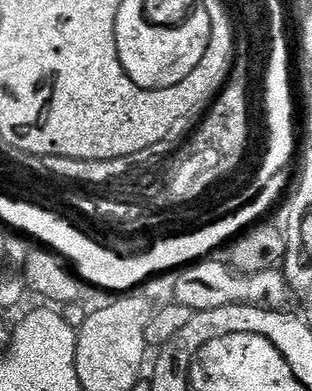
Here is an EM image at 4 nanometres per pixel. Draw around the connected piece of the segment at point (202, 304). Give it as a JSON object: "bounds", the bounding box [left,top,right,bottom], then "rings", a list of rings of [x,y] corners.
{"bounds":[175,258,290,313],"rings":[[[205,258],[185,267],[176,277],[175,303],[190,306],[192,313],[202,310],[218,310],[227,304],[259,304],[262,308],[283,309],[290,297],[288,280],[280,268],[262,270],[258,274],[235,272],[223,259]]]}

